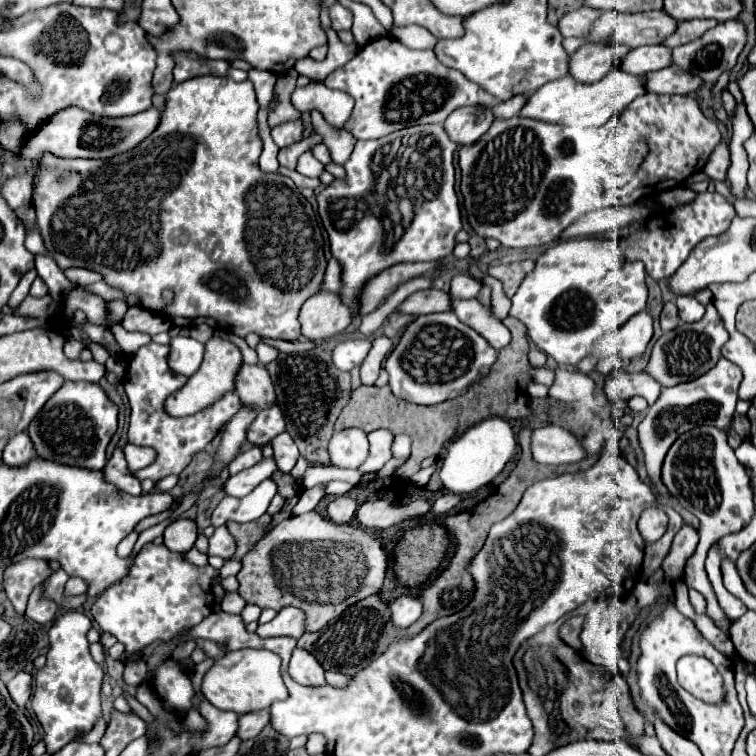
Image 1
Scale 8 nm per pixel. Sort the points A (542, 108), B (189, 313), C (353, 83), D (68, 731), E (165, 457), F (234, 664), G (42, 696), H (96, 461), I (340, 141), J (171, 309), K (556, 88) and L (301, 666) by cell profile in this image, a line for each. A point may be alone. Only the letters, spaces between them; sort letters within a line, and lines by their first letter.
A K
B J
C
D G
E
F
H
I
L

